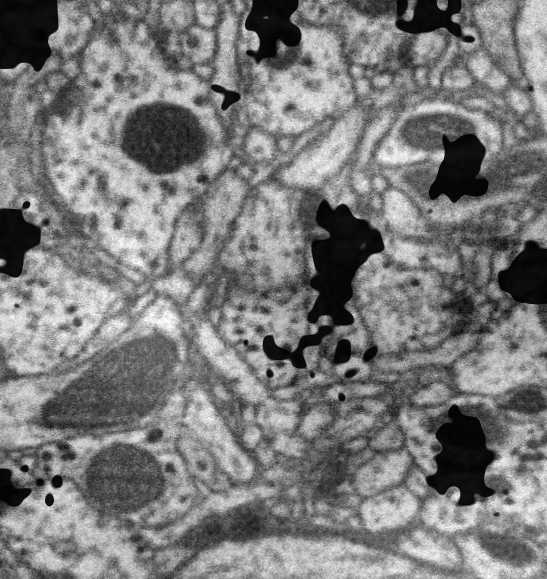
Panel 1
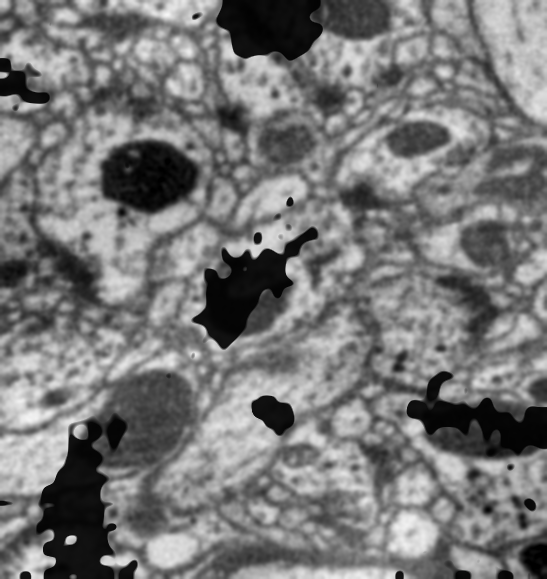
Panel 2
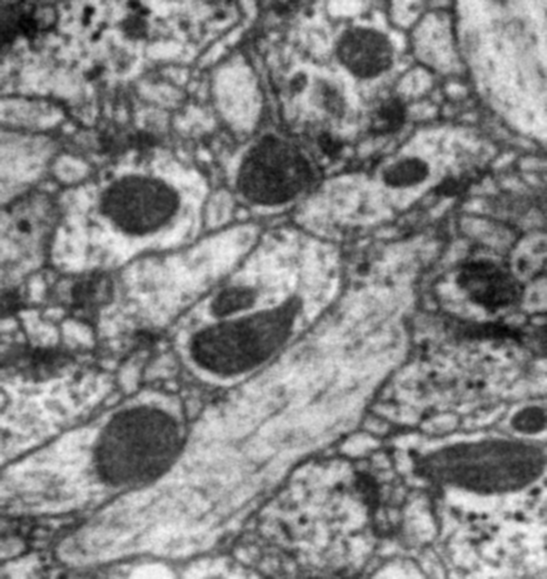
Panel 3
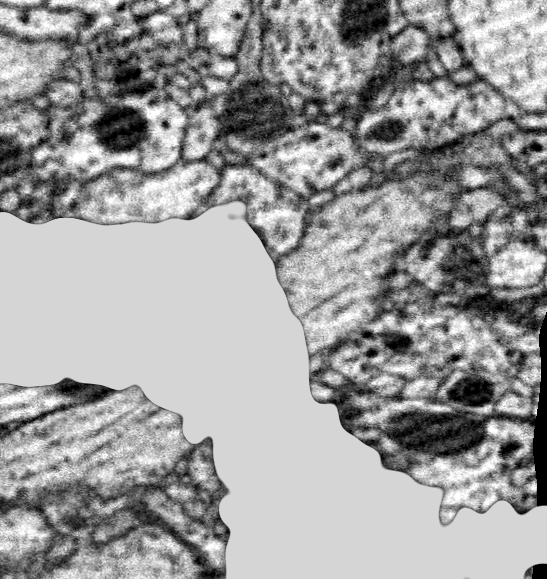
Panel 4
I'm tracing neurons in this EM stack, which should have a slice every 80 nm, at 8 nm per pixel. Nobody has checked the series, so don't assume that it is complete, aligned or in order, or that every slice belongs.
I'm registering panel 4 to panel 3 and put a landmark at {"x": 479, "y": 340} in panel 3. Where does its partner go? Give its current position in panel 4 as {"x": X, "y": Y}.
{"x": 435, "y": 309}

